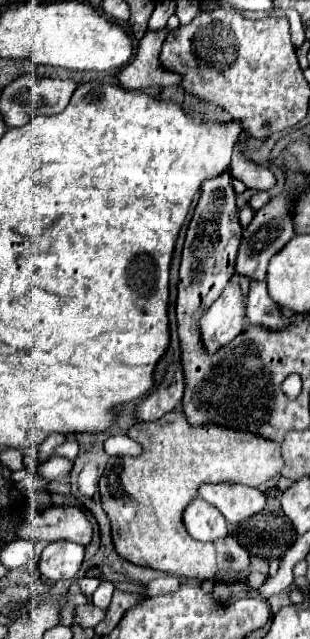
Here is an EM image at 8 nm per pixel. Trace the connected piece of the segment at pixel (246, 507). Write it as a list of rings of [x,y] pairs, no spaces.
[[[207,482],[199,488],[199,496],[217,506],[227,522],[241,522],[265,506],[265,494],[259,488],[235,482]]]

